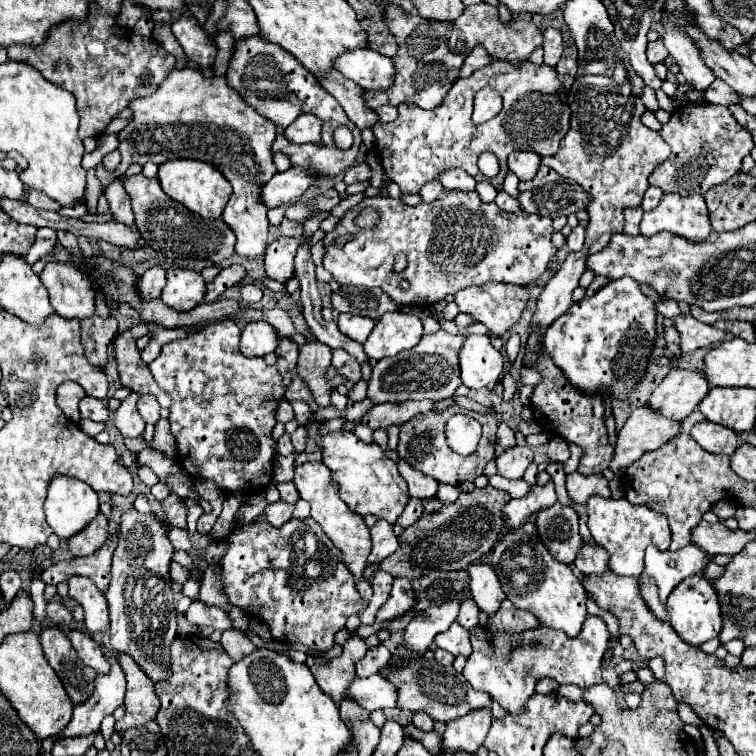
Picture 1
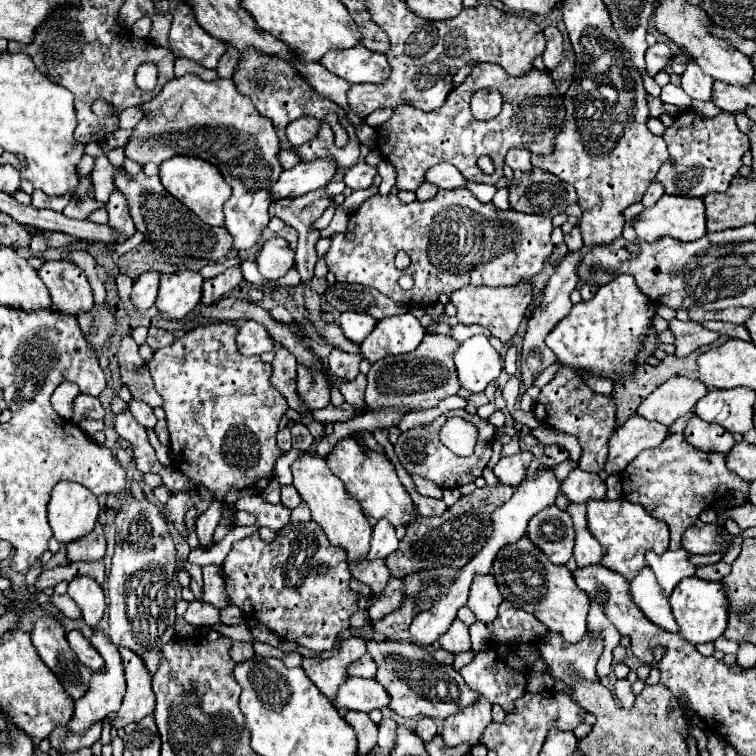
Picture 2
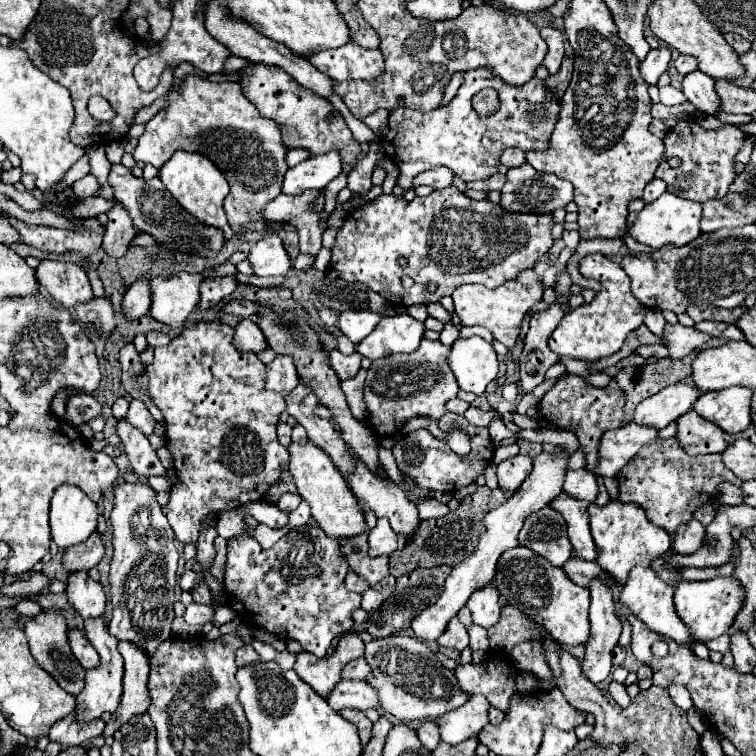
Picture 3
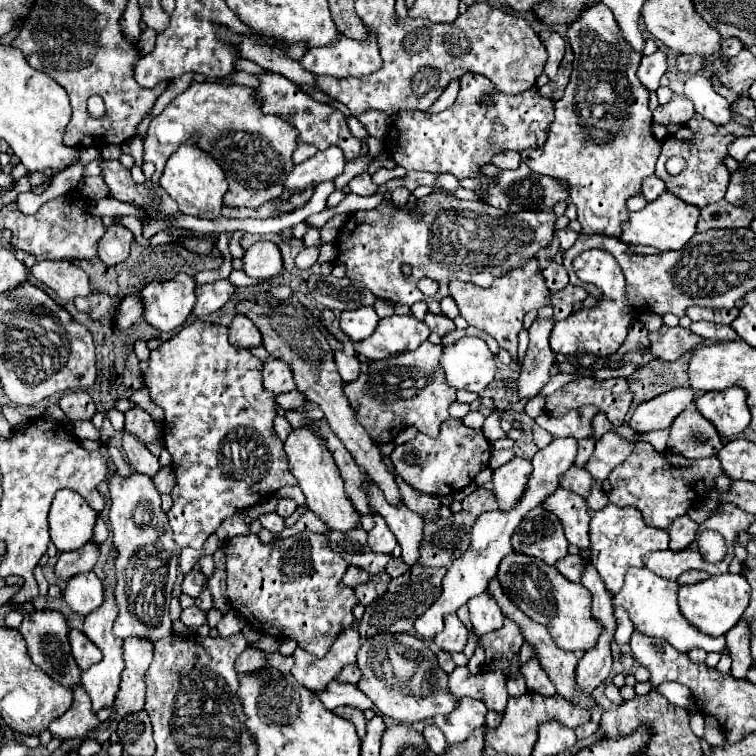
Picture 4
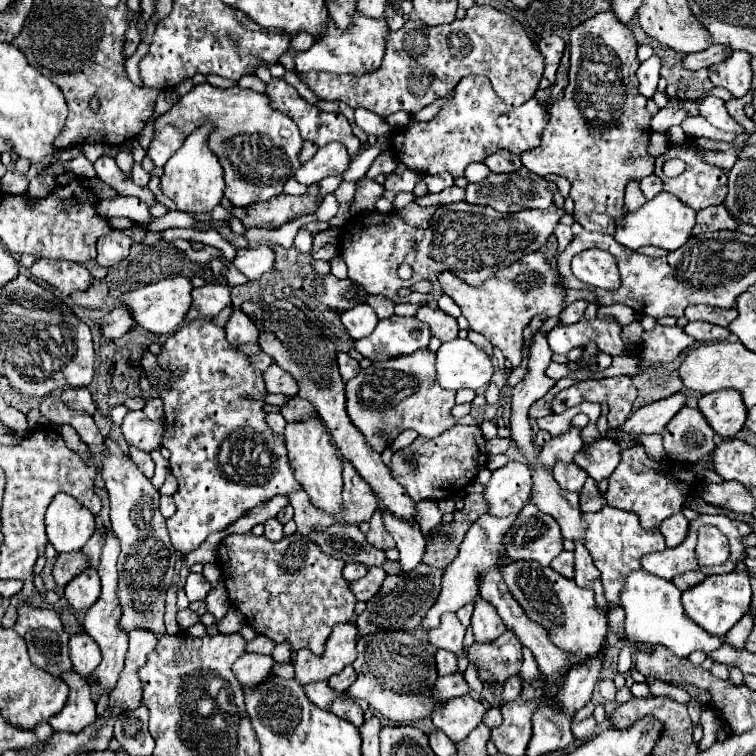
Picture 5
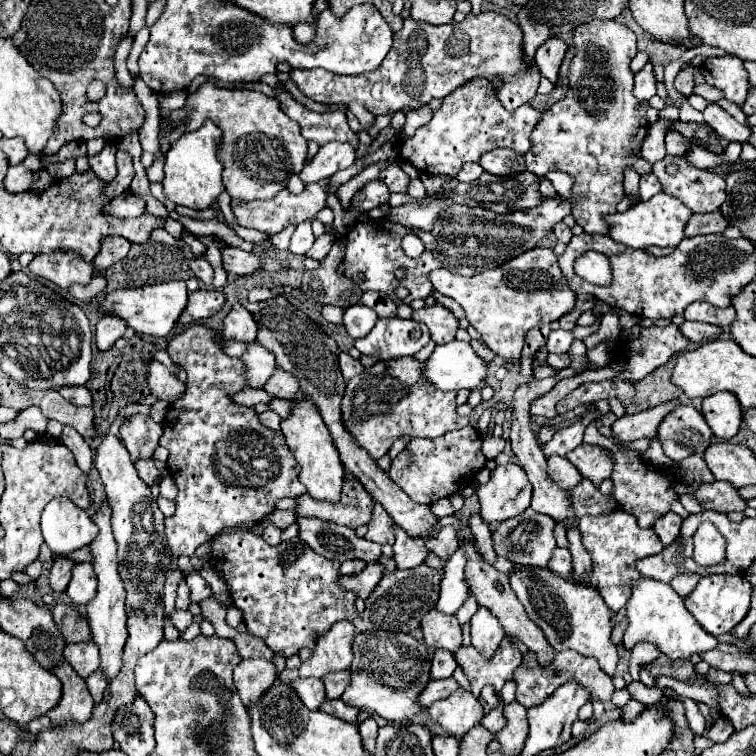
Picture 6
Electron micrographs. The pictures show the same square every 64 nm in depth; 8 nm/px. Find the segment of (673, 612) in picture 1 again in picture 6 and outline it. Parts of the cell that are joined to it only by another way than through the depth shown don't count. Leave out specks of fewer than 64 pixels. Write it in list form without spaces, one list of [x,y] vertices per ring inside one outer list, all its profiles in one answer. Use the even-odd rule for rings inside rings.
[[[710,574],[704,576],[692,594],[686,596],[686,608],[692,612],[692,616],[700,622],[700,626],[710,632],[712,636],[720,636],[730,632],[750,610],[750,592],[752,586],[746,576],[728,576],[728,574]]]

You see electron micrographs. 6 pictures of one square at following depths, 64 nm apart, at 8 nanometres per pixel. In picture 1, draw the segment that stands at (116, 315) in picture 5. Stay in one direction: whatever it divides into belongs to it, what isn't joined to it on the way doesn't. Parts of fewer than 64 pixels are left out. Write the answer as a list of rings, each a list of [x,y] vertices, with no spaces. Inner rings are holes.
[[[160,266],[150,268],[148,272],[144,272],[138,278],[138,292],[140,292],[140,300],[154,300],[160,296],[162,288],[166,284],[166,270]]]

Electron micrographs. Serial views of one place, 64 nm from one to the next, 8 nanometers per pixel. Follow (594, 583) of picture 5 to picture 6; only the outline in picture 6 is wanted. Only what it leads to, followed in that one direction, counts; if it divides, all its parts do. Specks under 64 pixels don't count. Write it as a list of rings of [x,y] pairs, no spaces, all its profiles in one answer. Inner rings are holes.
[[[570,528],[566,532],[566,538],[568,538],[568,550],[572,554],[572,574],[578,578],[582,574],[588,574],[590,572],[590,556],[588,552],[584,550],[582,546],[582,536],[580,536],[580,530],[578,528]]]

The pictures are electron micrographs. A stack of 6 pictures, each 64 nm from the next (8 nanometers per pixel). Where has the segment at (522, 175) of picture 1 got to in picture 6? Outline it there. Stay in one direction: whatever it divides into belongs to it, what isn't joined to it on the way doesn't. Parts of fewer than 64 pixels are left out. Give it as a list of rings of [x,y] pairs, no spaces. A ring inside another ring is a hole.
[[[496,148],[492,152],[486,152],[480,156],[478,164],[484,168],[484,172],[494,176],[512,176],[516,172],[524,172],[524,158],[510,148]]]

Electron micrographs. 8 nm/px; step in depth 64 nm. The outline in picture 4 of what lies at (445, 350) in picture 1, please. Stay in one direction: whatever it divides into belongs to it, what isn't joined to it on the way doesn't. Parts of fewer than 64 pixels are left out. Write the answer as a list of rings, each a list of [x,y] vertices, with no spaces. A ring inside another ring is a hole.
[[[424,342],[414,352],[404,352],[400,356],[370,362],[364,374],[344,386],[344,394],[350,400],[354,416],[364,426],[372,442],[392,442],[398,432],[408,426],[416,426],[418,432],[428,434],[432,438],[438,436],[440,426],[450,418],[448,406],[456,400],[456,388],[452,388],[444,380],[440,356],[442,346]]]

